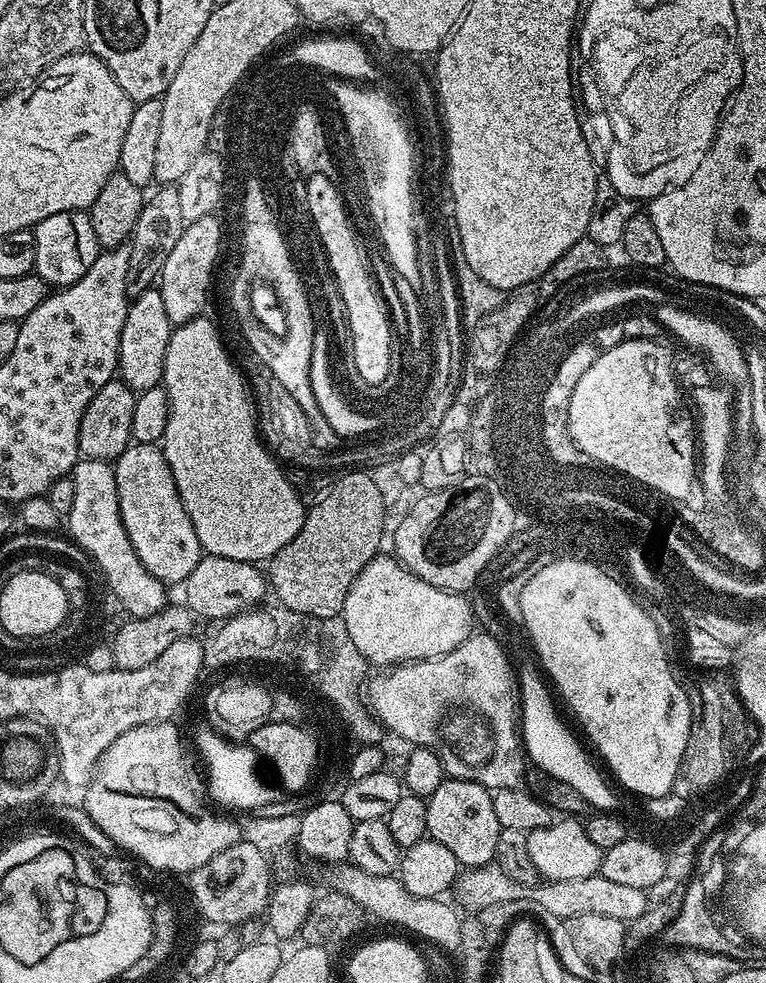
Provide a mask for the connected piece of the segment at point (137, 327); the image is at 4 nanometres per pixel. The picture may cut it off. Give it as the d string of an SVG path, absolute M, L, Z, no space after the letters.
M145 290L128 305L126 322L122 326L120 339L119 379L139 394L157 387L164 379L164 359L174 325L166 318L166 306L158 290Z

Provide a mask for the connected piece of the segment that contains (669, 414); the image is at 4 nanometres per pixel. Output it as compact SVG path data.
M655 339L623 340L620 344L601 351L597 360L582 374L582 378L574 387L573 396L569 402L569 437L577 447L585 452L589 461L595 462L597 460L598 463L605 464L608 468L617 468L617 473L623 474L637 485L649 484L661 497L666 498L669 492L672 492L672 496L681 495L683 491L687 491L687 484L692 484L692 450L689 444L692 435L688 430L688 427L692 425L692 417L689 409L687 407L684 409L684 400L680 397L680 390L682 391L682 388L678 383L677 375L675 378L672 374L672 364L668 361L668 356L664 353L664 348L660 342Z

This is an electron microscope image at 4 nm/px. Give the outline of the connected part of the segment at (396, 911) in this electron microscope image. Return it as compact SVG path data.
M353 864L339 865L333 872L333 889L345 893L354 899L372 917L396 924L426 940L430 940L444 949L457 953L461 946L461 917L443 899L432 897L430 899L418 898L411 895L397 877L366 874L364 870Z

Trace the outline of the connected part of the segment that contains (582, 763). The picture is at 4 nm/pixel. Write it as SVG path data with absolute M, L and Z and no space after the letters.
M528 668L519 669L518 672L518 700L522 705L522 743L526 749L527 759L531 763L533 760L546 775L561 780L568 788L573 788L586 803L596 807L593 809L615 809L612 807L616 804L616 796L612 793L611 786L604 781L605 773L603 771L600 773L592 765L592 760L584 753L583 746L572 737L571 730L560 721L560 716L552 705L553 693L542 679L541 673L537 672L531 672Z

